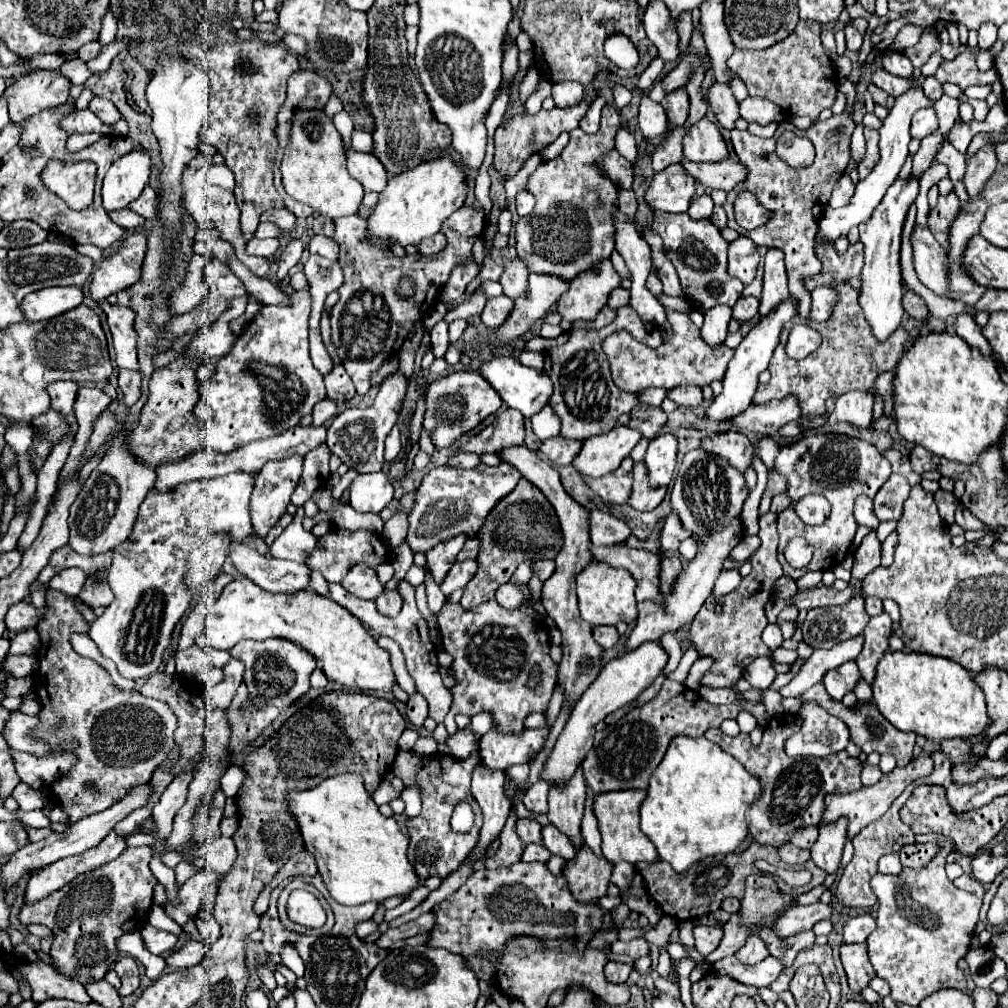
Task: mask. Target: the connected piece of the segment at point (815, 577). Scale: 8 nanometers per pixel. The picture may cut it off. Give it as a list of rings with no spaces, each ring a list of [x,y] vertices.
[[[809,571],[796,581],[796,585],[799,590],[806,590],[818,586],[821,581],[821,571]]]

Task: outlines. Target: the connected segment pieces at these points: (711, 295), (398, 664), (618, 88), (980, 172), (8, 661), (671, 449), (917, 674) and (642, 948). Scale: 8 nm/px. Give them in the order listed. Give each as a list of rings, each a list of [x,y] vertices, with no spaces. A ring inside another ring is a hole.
[[[655,210],[653,220],[647,224],[653,232],[657,232],[663,238],[663,252],[677,268],[683,294],[689,298],[697,298],[697,310],[705,312],[717,304],[735,306],[735,302],[741,298],[743,284],[729,276],[727,272],[727,248],[729,242],[721,236],[719,228],[713,226],[711,220],[693,220],[689,214],[669,214]]]
[[[380,637],[377,641],[379,646],[387,650],[390,654],[390,661],[397,683],[408,694],[417,692],[415,683],[407,672],[405,659],[399,645],[388,637]]]
[[[611,84],[611,90],[613,90],[613,98],[615,98],[617,108],[623,108],[631,102],[631,92],[623,84]]]
[[[987,144],[967,164],[963,182],[965,182],[965,188],[971,198],[975,198],[983,192],[985,184],[995,174],[995,170],[997,170],[997,158],[993,154],[993,144]]]
[[[7,654],[3,668],[15,676],[31,676],[37,670],[37,658],[35,656],[11,656],[11,654]]]
[[[665,432],[653,438],[645,454],[645,464],[649,468],[649,480],[653,486],[667,486],[677,464],[677,436]]]
[[[887,652],[877,666],[873,698],[879,712],[899,730],[915,732],[927,740],[971,740],[987,732],[991,718],[985,710],[983,690],[957,662],[917,652]]]
[[[633,938],[631,942],[621,942],[621,940],[617,940],[617,942],[611,944],[611,950],[613,950],[615,954],[627,954],[627,956],[633,958],[633,960],[651,954],[651,952],[649,952],[649,944],[647,944],[645,938]]]

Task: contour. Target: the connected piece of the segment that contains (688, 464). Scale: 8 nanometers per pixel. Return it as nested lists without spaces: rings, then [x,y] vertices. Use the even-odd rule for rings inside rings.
[[[691,450],[685,454],[675,476],[671,490],[671,508],[677,512],[685,530],[691,530],[697,536],[711,536],[739,518],[747,494],[749,490],[739,470],[733,470],[723,458],[713,458],[713,454],[705,454],[703,450]]]

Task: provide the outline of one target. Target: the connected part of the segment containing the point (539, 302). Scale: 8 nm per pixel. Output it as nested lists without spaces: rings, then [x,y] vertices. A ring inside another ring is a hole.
[[[529,274],[529,294],[515,300],[513,314],[503,326],[499,326],[499,338],[513,340],[521,336],[535,320],[545,316],[567,288],[569,284],[561,282],[561,278],[553,278],[549,274]]]

